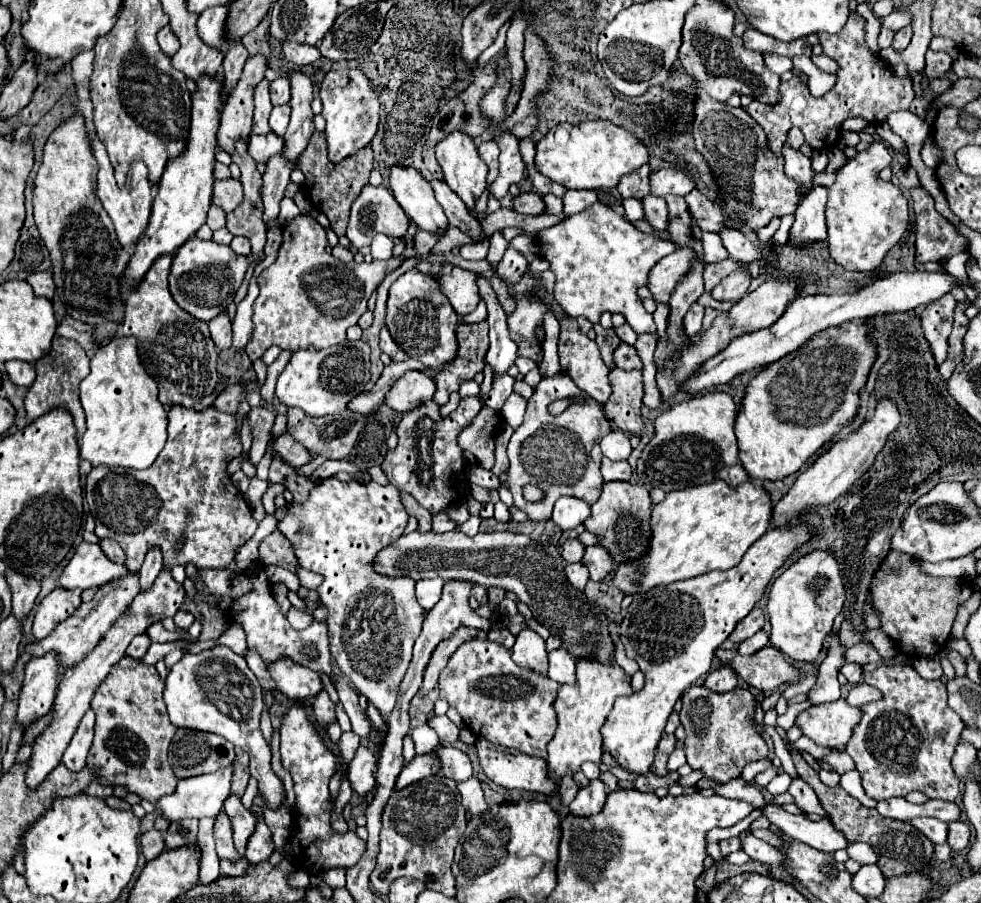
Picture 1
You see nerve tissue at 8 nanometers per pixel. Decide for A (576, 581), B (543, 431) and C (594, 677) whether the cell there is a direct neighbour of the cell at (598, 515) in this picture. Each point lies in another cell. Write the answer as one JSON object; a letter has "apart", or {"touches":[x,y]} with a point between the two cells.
{"A":"apart","B":{"touches":[600,494]},"C":"apart"}

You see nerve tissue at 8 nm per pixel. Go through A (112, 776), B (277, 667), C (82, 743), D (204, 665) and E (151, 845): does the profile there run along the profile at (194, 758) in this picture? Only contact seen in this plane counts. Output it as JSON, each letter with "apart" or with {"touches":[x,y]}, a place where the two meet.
{"A":{"touches":[167,756]},"B":"apart","C":"apart","D":{"touches":[211,732]},"E":"apart"}

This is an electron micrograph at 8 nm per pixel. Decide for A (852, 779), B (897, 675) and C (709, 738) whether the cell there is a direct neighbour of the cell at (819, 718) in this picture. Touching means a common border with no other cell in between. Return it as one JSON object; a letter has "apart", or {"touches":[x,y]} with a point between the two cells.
{"A":"apart","B":{"touches":[854,728]},"C":"apart"}

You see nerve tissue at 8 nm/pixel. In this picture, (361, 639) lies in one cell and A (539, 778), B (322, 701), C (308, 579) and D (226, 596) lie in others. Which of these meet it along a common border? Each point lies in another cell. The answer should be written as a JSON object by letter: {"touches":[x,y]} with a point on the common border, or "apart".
{"A":"apart","B":"apart","C":{"touches":[316,573]},"D":{"touches":[329,642]}}

